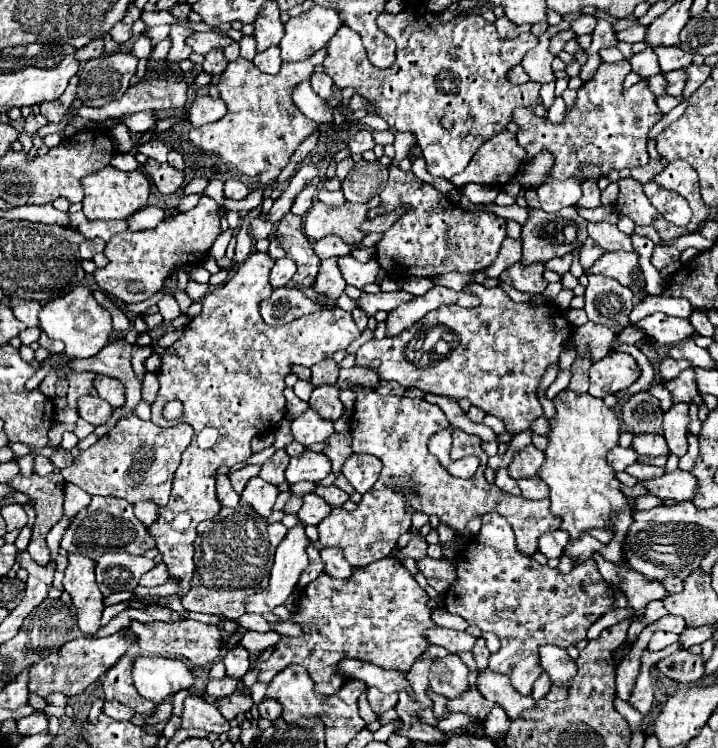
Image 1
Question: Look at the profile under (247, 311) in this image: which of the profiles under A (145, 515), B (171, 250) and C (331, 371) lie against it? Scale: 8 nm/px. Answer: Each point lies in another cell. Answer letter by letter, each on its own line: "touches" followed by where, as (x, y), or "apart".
A: touches (156, 517)
B: apart
C: touches (321, 361)

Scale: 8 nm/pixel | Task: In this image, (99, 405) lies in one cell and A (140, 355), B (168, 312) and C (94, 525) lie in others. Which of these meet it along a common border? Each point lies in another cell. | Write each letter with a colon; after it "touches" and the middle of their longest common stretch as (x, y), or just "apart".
A: apart
B: apart
C: apart

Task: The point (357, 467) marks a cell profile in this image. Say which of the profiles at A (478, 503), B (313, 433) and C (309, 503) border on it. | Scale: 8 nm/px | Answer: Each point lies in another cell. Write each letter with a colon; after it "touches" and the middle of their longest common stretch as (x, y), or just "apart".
A: touches (380, 469)
B: apart
C: apart

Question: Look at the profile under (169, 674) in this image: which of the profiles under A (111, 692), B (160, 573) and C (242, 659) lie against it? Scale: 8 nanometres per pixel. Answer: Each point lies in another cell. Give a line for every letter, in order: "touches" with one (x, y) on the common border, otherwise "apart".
A: touches (135, 686)
B: apart
C: apart

